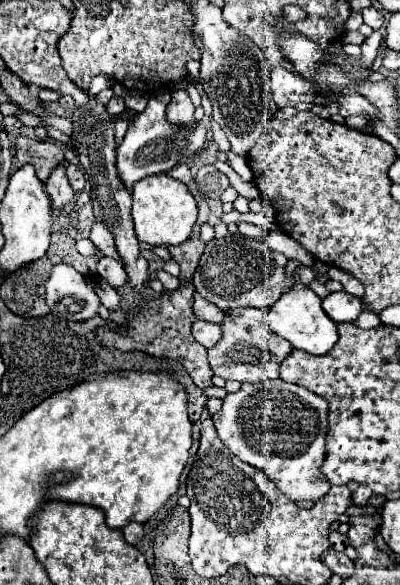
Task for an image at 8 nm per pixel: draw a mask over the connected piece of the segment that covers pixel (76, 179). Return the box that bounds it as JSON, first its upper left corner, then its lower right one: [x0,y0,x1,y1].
[67,165,85,193]

